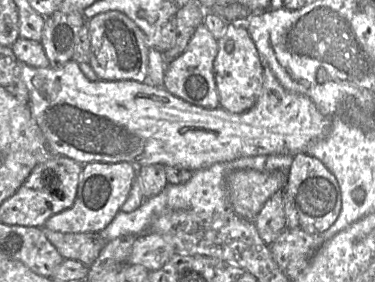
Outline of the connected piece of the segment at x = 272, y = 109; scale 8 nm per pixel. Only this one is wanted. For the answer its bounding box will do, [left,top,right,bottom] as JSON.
[17,60,331,171]

